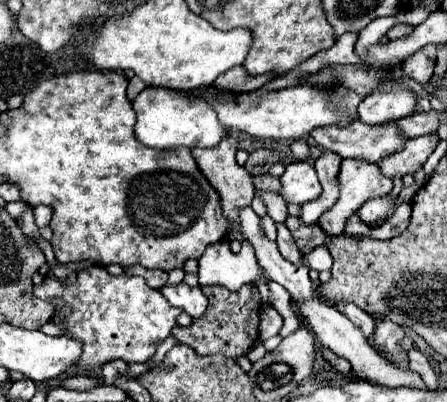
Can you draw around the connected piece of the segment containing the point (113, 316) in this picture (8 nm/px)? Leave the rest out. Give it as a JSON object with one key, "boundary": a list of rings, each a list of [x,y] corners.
{"boundary":[[[87,266],[87,268],[79,270],[77,272],[77,282],[71,284],[71,286],[63,286],[57,278],[45,278],[45,282],[41,286],[33,286],[33,294],[37,298],[43,298],[43,300],[63,298],[71,306],[69,316],[65,316],[63,320],[67,322],[67,332],[65,334],[73,336],[73,338],[79,338],[83,342],[83,354],[77,362],[79,368],[101,366],[107,360],[115,360],[115,358],[121,358],[127,364],[151,360],[157,346],[167,336],[171,336],[173,328],[177,326],[177,316],[181,314],[181,310],[171,306],[159,290],[147,286],[141,276],[127,276],[127,274],[113,276],[103,266]]]}

